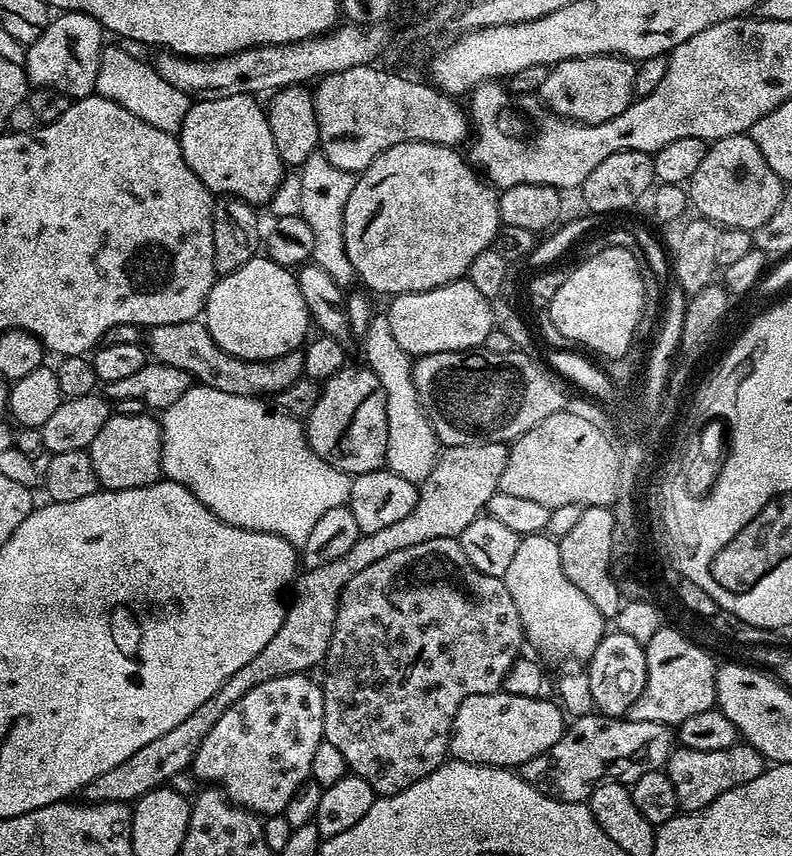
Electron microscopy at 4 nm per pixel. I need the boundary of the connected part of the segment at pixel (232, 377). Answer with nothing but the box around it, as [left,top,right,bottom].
[146,318,304,398]

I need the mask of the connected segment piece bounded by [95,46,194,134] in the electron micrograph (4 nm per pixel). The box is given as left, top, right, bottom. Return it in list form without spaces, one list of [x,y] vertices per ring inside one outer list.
[[[105,47],[100,54],[98,78],[96,79],[95,95],[106,98],[122,110],[130,110],[134,118],[142,118],[142,122],[150,122],[163,132],[179,133],[186,114],[192,108],[193,97],[188,96],[178,86],[170,86],[156,68],[144,60],[139,60],[132,52],[124,48]]]

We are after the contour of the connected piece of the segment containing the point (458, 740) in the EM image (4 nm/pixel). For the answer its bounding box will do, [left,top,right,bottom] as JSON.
[448,690,566,769]

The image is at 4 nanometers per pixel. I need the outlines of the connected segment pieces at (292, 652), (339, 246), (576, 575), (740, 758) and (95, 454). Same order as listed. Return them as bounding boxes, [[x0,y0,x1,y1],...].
[[82,442,509,804],[298,152,356,286],[559,506,620,618],[666,742,765,812],[86,415,162,492]]

